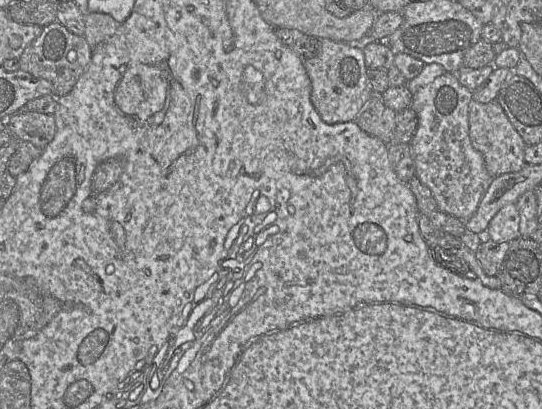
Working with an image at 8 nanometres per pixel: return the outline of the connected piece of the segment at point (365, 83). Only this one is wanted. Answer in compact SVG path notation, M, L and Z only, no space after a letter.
M319 39L317 53L304 59L311 81L311 102L321 119L328 124L356 120L374 93L367 78L362 44L348 44Z

